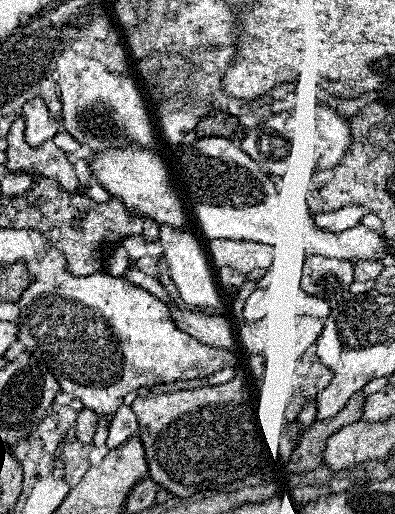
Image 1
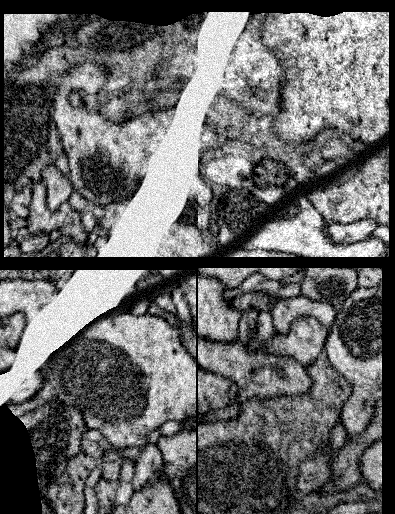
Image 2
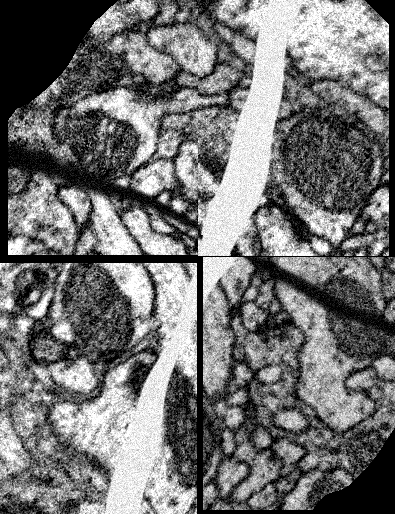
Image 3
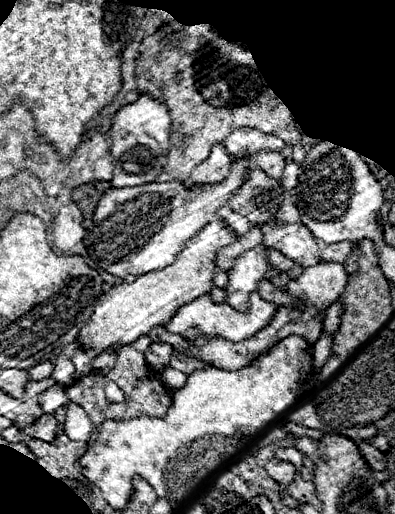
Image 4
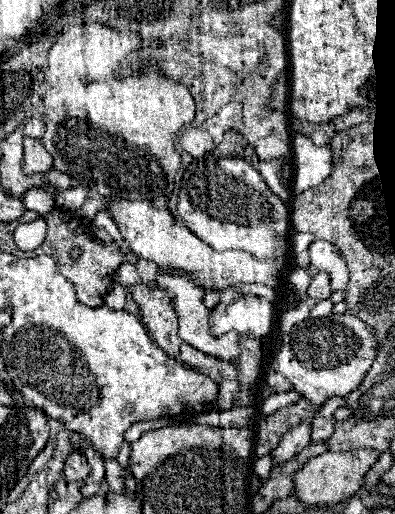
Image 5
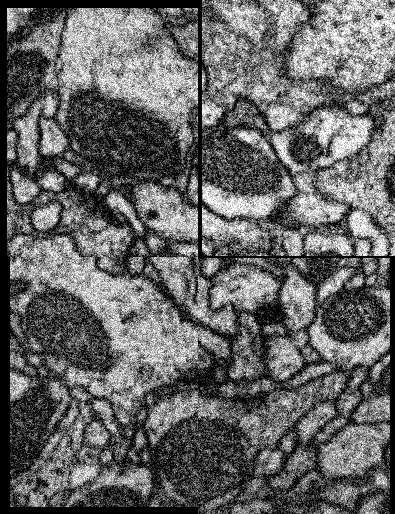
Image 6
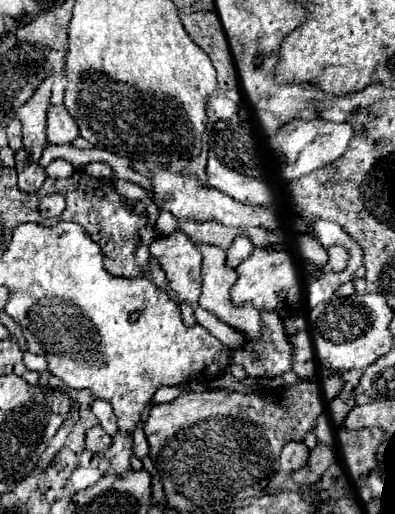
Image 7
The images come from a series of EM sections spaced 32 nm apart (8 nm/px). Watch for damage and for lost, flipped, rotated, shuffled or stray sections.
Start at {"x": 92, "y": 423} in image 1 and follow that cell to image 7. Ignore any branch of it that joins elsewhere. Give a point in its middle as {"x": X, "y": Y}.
{"x": 97, "y": 441}

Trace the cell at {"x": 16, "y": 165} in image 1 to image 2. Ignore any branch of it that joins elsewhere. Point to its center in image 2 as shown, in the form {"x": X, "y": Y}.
{"x": 42, "y": 222}

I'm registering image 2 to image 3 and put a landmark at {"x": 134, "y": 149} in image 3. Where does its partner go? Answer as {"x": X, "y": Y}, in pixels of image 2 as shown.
{"x": 345, "y": 345}

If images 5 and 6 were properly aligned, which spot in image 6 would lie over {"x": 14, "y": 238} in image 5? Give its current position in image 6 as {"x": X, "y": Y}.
{"x": 30, "y": 219}

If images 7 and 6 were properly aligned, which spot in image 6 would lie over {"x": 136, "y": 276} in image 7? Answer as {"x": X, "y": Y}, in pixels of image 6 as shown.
{"x": 132, "y": 275}

